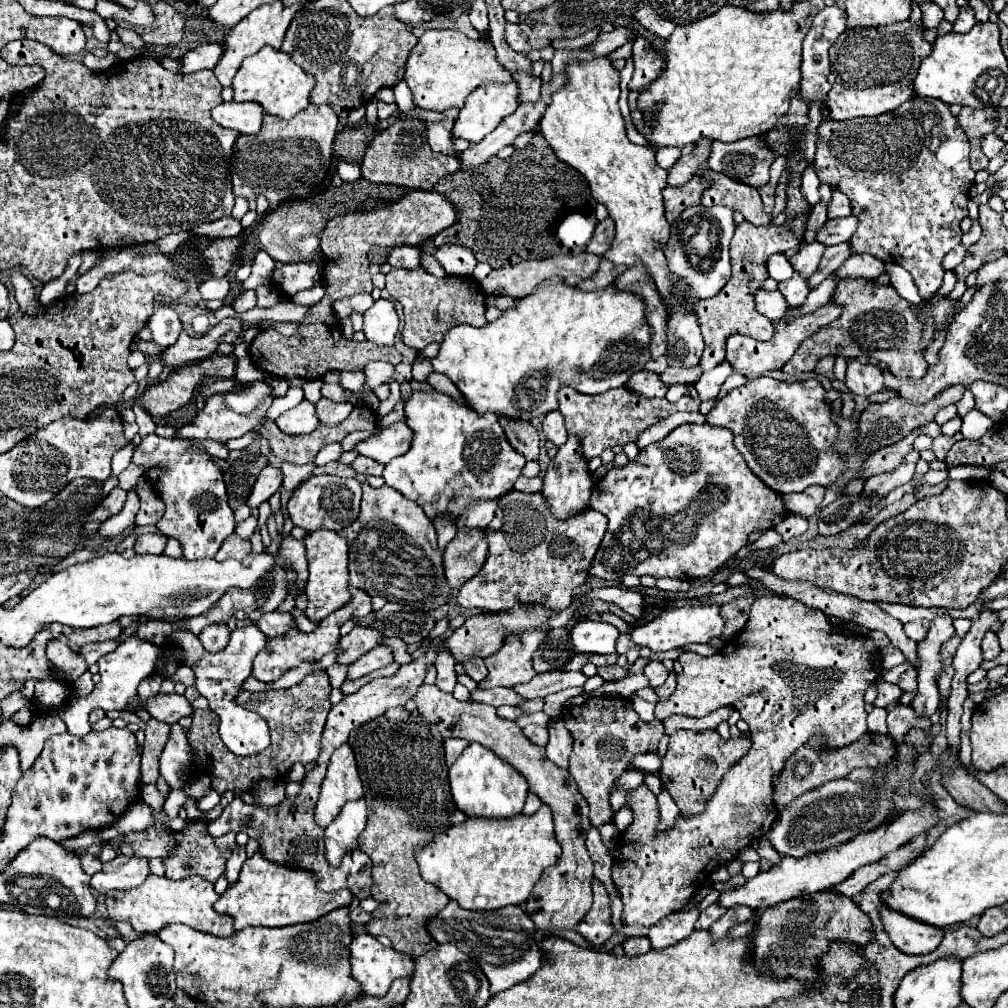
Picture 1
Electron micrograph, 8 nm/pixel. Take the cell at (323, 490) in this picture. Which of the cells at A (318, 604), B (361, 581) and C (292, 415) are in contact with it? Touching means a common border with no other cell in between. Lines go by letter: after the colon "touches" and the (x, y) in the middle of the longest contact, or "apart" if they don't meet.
A: touches (323, 528)
B: touches (358, 513)
C: apart

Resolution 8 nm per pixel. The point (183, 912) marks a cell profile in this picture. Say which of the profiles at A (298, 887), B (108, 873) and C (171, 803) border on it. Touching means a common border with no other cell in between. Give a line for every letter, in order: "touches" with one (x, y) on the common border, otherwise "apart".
A: touches (223, 913)
B: touches (128, 888)
C: apart

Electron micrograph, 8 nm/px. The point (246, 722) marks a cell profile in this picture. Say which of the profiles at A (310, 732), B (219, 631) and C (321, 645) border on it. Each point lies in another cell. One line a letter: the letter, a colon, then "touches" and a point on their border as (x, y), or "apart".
A: touches (248, 710)
B: touches (222, 649)
C: touches (256, 654)

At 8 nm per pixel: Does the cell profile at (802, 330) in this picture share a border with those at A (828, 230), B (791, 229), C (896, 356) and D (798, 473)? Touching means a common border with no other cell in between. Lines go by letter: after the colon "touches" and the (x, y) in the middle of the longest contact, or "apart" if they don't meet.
A: apart
B: touches (749, 337)
C: touches (816, 331)
D: touches (756, 377)

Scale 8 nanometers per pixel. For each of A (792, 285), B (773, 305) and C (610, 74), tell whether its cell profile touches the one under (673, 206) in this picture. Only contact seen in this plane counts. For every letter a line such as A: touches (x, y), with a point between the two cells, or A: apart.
A: apart
B: apart
C: touches (664, 207)

